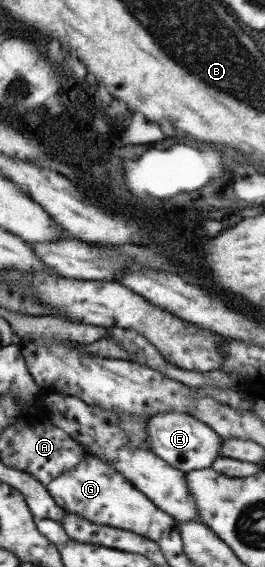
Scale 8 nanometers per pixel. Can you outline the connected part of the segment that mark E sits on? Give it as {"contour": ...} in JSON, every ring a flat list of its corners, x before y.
{"contour":[[172,412,151,416,145,427,145,436,147,436,149,450,163,459,163,462,170,467,183,473,210,468,215,458,219,457,218,450,221,447,219,439,221,437,207,427,206,423,187,414]]}

